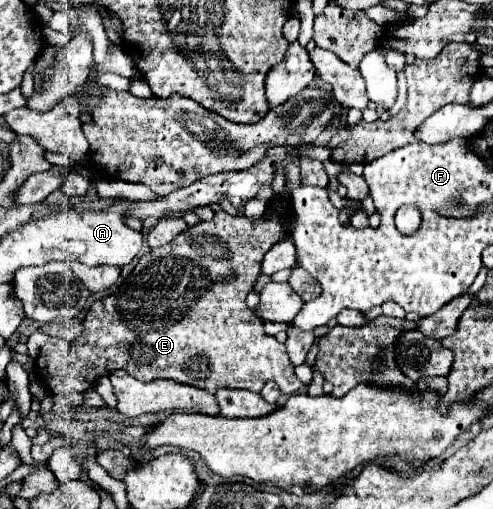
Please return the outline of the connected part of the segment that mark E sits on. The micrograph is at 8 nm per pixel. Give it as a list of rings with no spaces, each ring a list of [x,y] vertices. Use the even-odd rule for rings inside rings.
[[[278,201],[276,207],[270,207],[258,223],[218,211],[212,221],[202,221],[168,245],[146,253],[116,293],[94,301],[84,317],[84,333],[80,337],[72,339],[70,343],[60,337],[50,337],[40,349],[34,371],[38,381],[54,397],[52,413],[62,415],[66,411],[84,407],[86,391],[96,387],[100,377],[110,375],[116,369],[124,369],[140,381],[172,379],[210,393],[216,393],[222,387],[260,393],[266,381],[276,381],[284,395],[298,393],[304,383],[294,373],[286,345],[278,343],[276,337],[266,335],[264,321],[260,321],[246,307],[246,295],[254,289],[260,277],[264,255],[274,243],[286,237],[288,225],[282,219],[286,211],[288,201]]]

